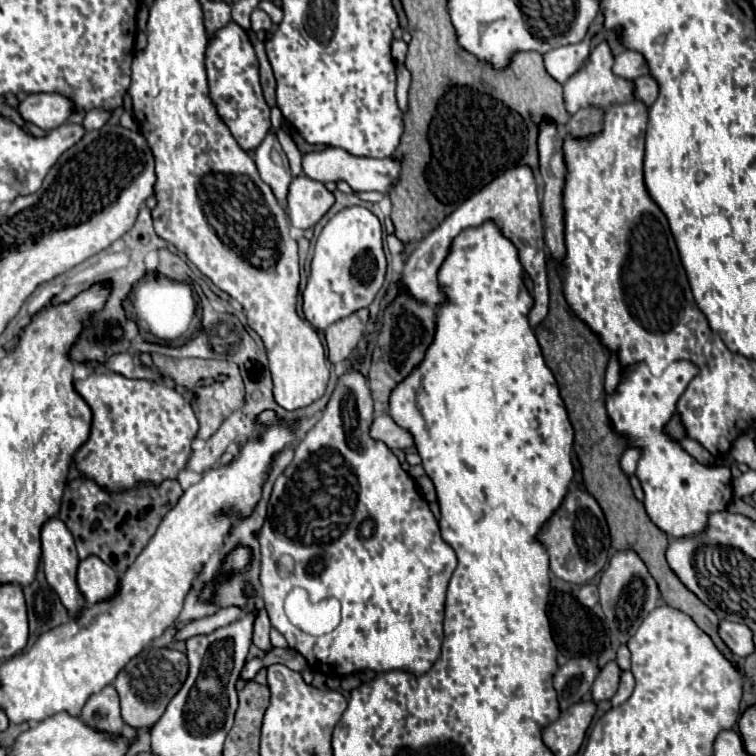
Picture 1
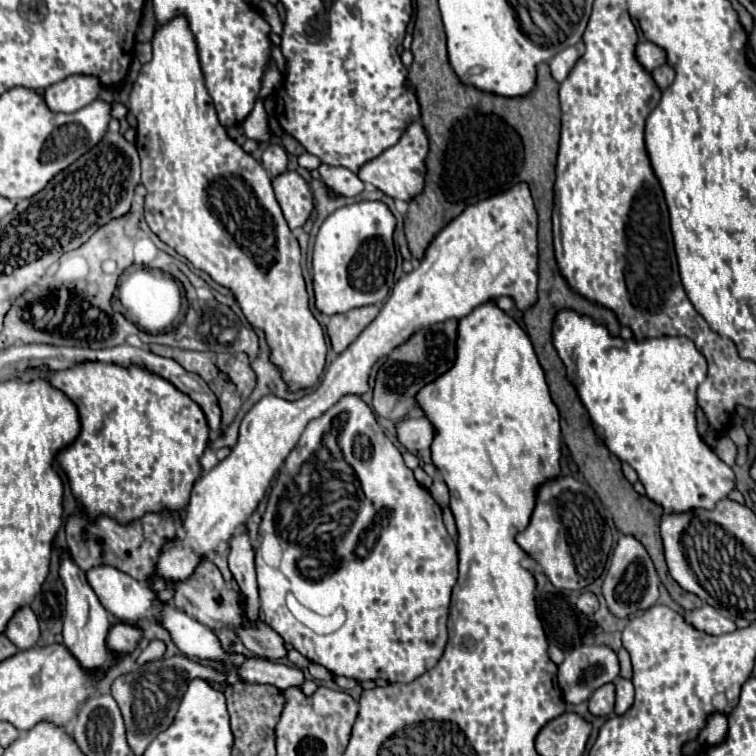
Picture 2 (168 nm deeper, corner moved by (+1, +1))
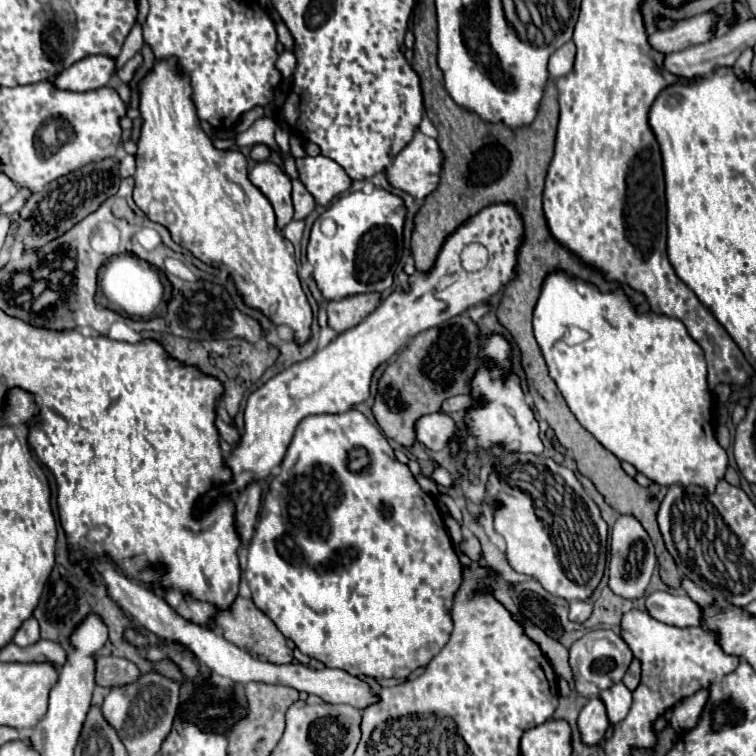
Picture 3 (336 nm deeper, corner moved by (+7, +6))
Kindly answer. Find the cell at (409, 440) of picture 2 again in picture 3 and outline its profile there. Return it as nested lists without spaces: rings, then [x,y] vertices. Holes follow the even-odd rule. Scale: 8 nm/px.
[[[432,413],[428,417],[422,417],[416,423],[416,437],[430,451],[440,451],[454,437],[456,429],[458,429],[458,425],[456,425],[456,421],[450,415],[446,415],[446,413]]]

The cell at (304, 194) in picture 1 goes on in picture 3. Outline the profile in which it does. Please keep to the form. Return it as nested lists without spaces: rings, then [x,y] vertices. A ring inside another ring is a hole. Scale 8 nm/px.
[[[256,163],[252,171],[248,171],[248,179],[264,193],[264,197],[270,201],[270,205],[274,207],[276,213],[276,227],[282,229],[288,225],[288,221],[292,221],[292,185],[290,179],[286,177],[286,173],[274,165],[274,163]]]

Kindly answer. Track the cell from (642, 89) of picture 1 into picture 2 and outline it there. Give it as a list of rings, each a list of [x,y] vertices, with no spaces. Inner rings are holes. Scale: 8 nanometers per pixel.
[[[668,64],[660,66],[658,70],[652,70],[652,78],[654,78],[654,82],[656,82],[656,86],[660,90],[666,90],[672,84],[672,80],[674,80],[674,70]]]

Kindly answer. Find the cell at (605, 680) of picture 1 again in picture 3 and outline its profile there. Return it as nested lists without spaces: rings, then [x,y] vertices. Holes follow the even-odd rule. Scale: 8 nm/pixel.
[[[598,697],[590,699],[578,717],[578,729],[582,735],[582,743],[588,747],[600,745],[606,737],[608,727],[610,727],[610,723],[608,723],[606,709],[604,709],[602,701]]]

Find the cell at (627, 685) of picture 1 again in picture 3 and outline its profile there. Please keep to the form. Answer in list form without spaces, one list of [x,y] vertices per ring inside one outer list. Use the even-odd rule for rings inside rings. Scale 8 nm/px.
[[[624,683],[612,685],[610,689],[602,691],[598,697],[604,703],[606,713],[608,713],[608,719],[610,719],[612,725],[620,723],[628,715],[630,705],[632,705],[632,693],[626,689]]]

